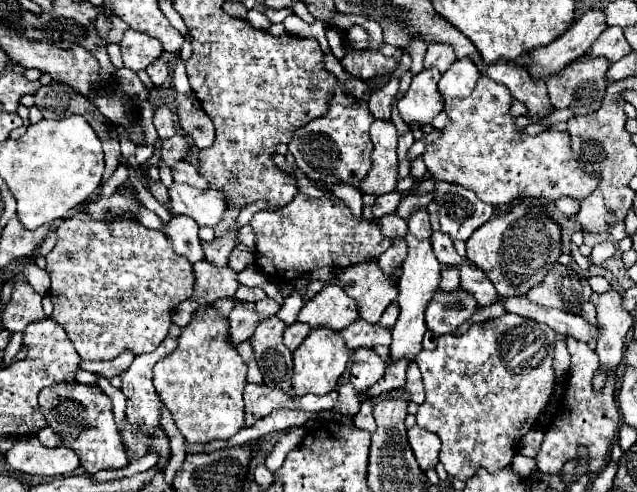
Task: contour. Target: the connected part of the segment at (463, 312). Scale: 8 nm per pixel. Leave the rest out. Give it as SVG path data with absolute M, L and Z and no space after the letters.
M438 287L426 309L426 325L430 331L438 335L454 333L476 311L478 311L478 305L472 293L460 287L456 287L454 291L444 291Z

